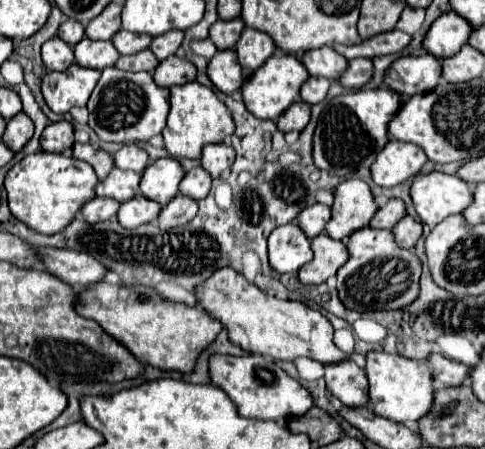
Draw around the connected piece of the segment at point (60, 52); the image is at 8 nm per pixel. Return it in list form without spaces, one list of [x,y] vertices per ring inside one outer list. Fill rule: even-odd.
[[[52,37],[42,45],[42,61],[48,71],[64,71],[74,63],[74,53],[60,37]]]

